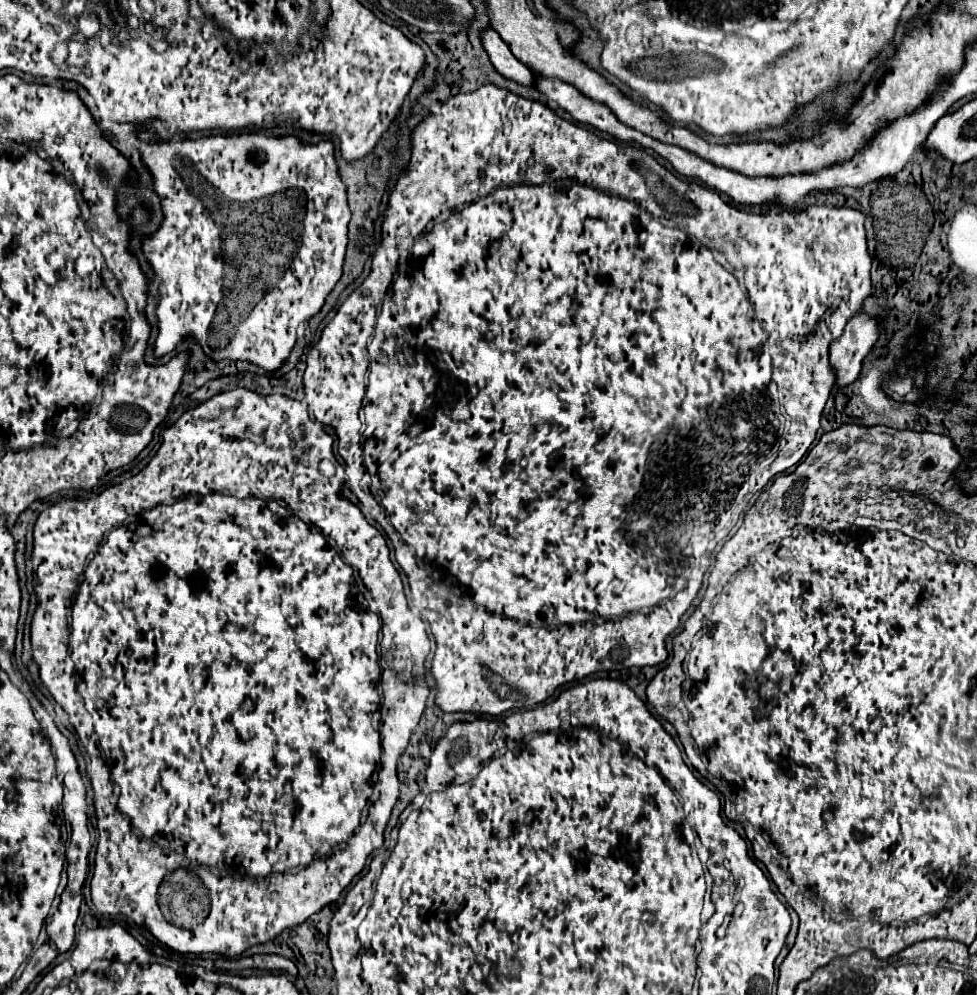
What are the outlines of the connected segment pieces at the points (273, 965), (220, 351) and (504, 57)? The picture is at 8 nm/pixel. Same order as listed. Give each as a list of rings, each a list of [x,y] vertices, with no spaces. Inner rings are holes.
[[[253,956],[253,966],[255,968],[263,968],[263,970],[281,970],[281,972],[289,972],[293,978],[297,976],[297,968],[289,958],[283,956]]]
[[[141,126],[137,134],[137,140],[141,142],[139,144],[141,160],[147,166],[153,178],[153,190],[161,198],[161,204],[163,204],[163,222],[159,230],[143,238],[143,244],[141,244],[143,254],[155,272],[155,278],[161,280],[159,304],[157,304],[159,332],[153,344],[153,356],[161,358],[173,352],[179,342],[193,338],[203,348],[205,356],[209,356],[215,362],[225,360],[225,358],[245,360],[249,364],[263,368],[265,372],[279,370],[295,346],[297,326],[309,320],[311,316],[315,316],[323,308],[327,294],[335,288],[335,284],[339,282],[343,274],[343,260],[345,260],[345,250],[349,244],[347,224],[351,220],[351,210],[347,206],[347,186],[343,184],[339,170],[337,170],[333,142],[321,140],[317,144],[305,144],[295,134],[279,136],[279,138],[265,138],[257,134],[233,134],[233,136],[183,138],[177,142],[155,142],[155,136],[157,132],[151,126]]]
[[[487,28],[481,32],[481,46],[499,74],[519,84],[533,86],[533,72],[511,54],[509,46],[501,40],[501,36],[493,28]]]

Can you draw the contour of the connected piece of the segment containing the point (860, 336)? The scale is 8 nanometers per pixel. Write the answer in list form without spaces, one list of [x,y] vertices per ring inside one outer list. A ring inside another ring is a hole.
[[[857,314],[847,322],[841,338],[831,342],[829,350],[829,362],[835,370],[835,386],[843,388],[857,380],[861,362],[871,352],[877,338],[879,320],[869,318],[867,314]]]

